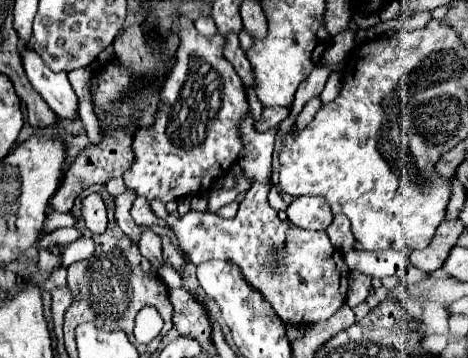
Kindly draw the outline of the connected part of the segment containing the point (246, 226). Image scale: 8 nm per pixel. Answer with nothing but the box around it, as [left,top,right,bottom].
[171,114,351,324]

